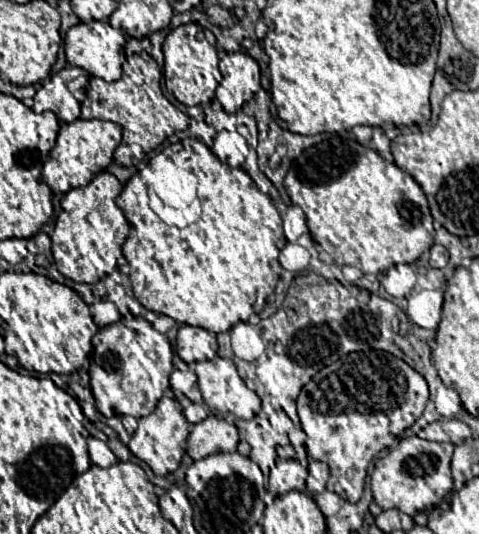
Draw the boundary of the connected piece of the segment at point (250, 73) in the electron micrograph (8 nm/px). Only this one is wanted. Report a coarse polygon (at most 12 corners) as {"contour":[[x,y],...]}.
{"contour":[[237,52],[220,59],[215,96],[236,113],[261,88],[259,64]]}

